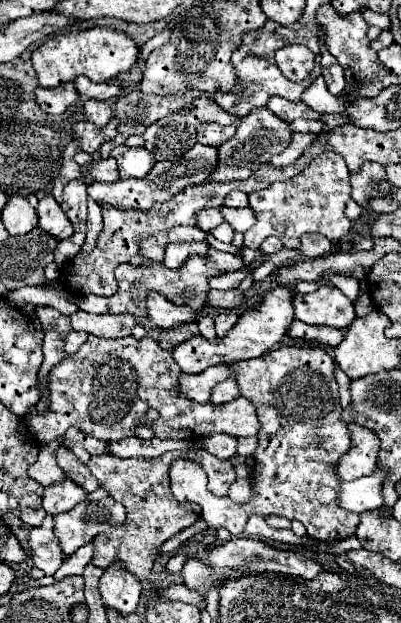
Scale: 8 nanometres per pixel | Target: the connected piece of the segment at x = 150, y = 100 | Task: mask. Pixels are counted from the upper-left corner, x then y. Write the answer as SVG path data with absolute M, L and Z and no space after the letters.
M123 91L117 99L115 99L115 117L119 119L119 135L115 141L105 143L99 149L99 155L103 159L111 157L111 149L115 145L122 145L130 135L143 135L143 131L159 121L174 113L180 112L190 99L165 99L165 97L157 97L157 95L143 95L141 91Z

